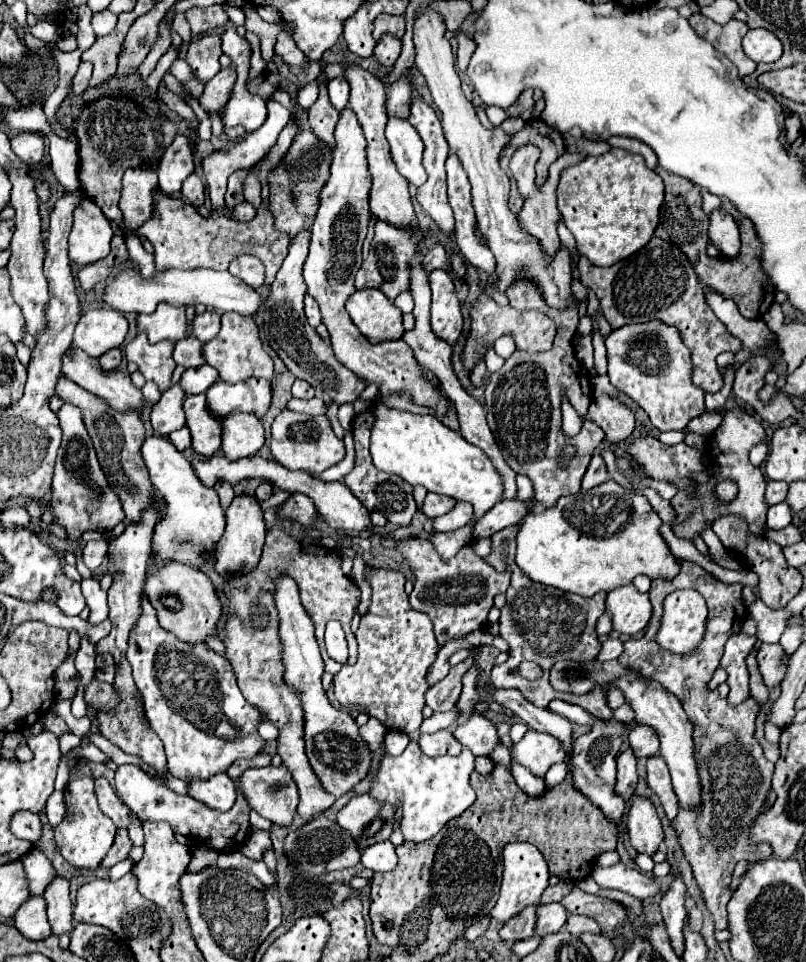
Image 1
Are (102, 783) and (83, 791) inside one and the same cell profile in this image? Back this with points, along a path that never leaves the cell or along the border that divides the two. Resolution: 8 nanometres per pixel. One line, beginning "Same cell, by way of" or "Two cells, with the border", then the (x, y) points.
Two cells, with the border (94, 780), (94, 789), (98, 798), (99, 808), (105, 816), (113, 820), (118, 829)

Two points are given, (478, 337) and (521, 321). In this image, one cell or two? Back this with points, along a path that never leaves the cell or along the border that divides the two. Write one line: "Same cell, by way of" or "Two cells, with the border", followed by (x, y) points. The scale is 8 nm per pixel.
Same cell, by way of (479, 338)

